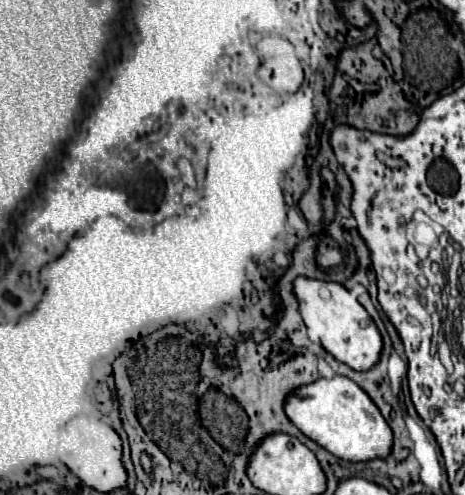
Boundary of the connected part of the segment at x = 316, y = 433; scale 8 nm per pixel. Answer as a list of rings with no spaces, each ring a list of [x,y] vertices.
[[[335,376],[331,380],[321,378],[309,386],[299,388],[297,396],[287,398],[285,412],[307,438],[341,460],[371,462],[377,458],[387,458],[391,454],[393,432],[387,420],[373,404],[373,400],[345,376]]]

